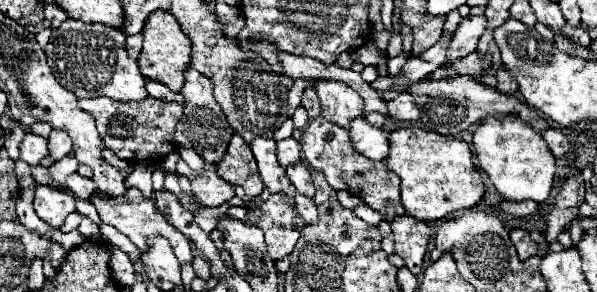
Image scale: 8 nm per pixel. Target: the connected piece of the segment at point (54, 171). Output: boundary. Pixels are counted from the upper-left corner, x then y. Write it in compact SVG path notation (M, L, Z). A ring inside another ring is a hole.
M70 153L68 157L64 157L64 159L56 161L52 167L48 167L48 173L50 173L50 177L52 177L54 181L64 183L68 175L76 173L76 169L78 169L78 161L76 161L74 153Z

